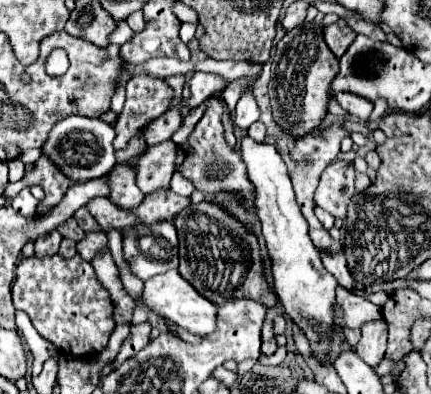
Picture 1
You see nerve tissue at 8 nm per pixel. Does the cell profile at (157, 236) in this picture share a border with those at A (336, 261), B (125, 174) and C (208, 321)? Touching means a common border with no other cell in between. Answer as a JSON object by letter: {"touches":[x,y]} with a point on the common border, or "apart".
{"A":"apart","B":"apart","C":{"touches":[161,273]}}

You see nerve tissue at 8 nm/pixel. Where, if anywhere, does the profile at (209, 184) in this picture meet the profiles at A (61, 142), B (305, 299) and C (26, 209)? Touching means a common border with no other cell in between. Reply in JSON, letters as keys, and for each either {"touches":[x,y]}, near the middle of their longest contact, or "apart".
{"A":"apart","B":{"touches":[246,172]},"C":"apart"}

